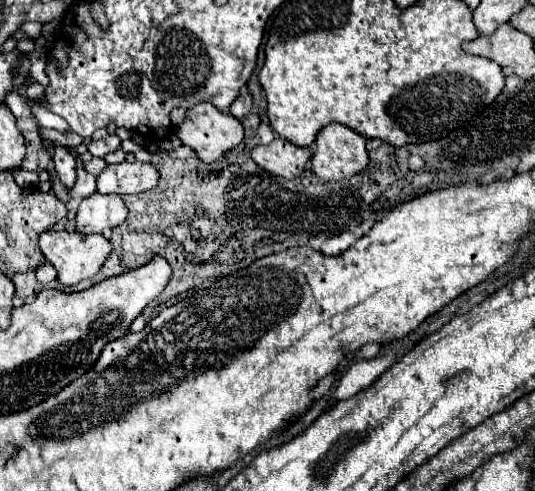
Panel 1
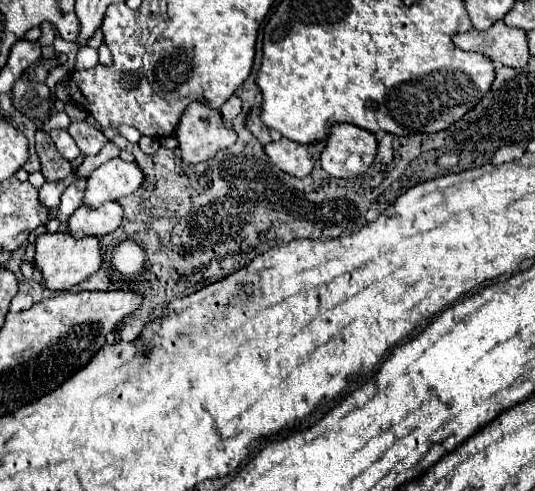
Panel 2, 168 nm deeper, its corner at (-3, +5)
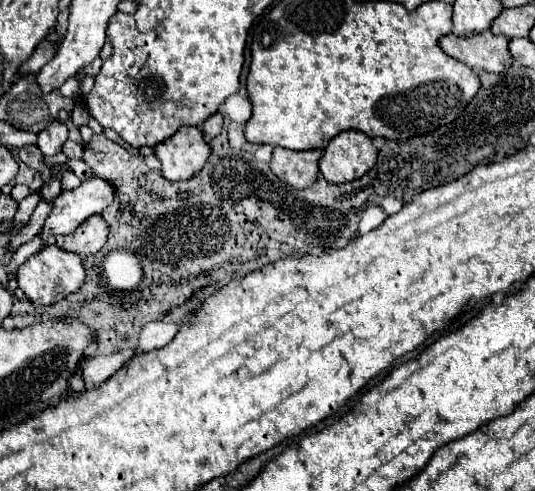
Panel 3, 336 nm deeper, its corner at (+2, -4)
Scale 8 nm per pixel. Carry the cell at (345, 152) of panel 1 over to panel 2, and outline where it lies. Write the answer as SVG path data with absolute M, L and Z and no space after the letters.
M335 123L321 151L321 167L331 177L356 177L365 173L377 153L373 133L351 125Z

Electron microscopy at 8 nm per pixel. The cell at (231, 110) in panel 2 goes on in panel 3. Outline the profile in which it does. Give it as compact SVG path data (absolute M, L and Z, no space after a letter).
M218 112L218 114L210 116L210 118L204 122L204 134L210 136L210 138L214 138L214 136L218 136L218 134L222 132L222 126L224 126L224 116Z

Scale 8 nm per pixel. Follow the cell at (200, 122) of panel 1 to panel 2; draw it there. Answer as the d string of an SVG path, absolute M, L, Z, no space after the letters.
M189 103L175 137L179 141L181 161L195 165L211 159L217 151L231 147L237 133L223 123L217 109L209 109L203 103Z

